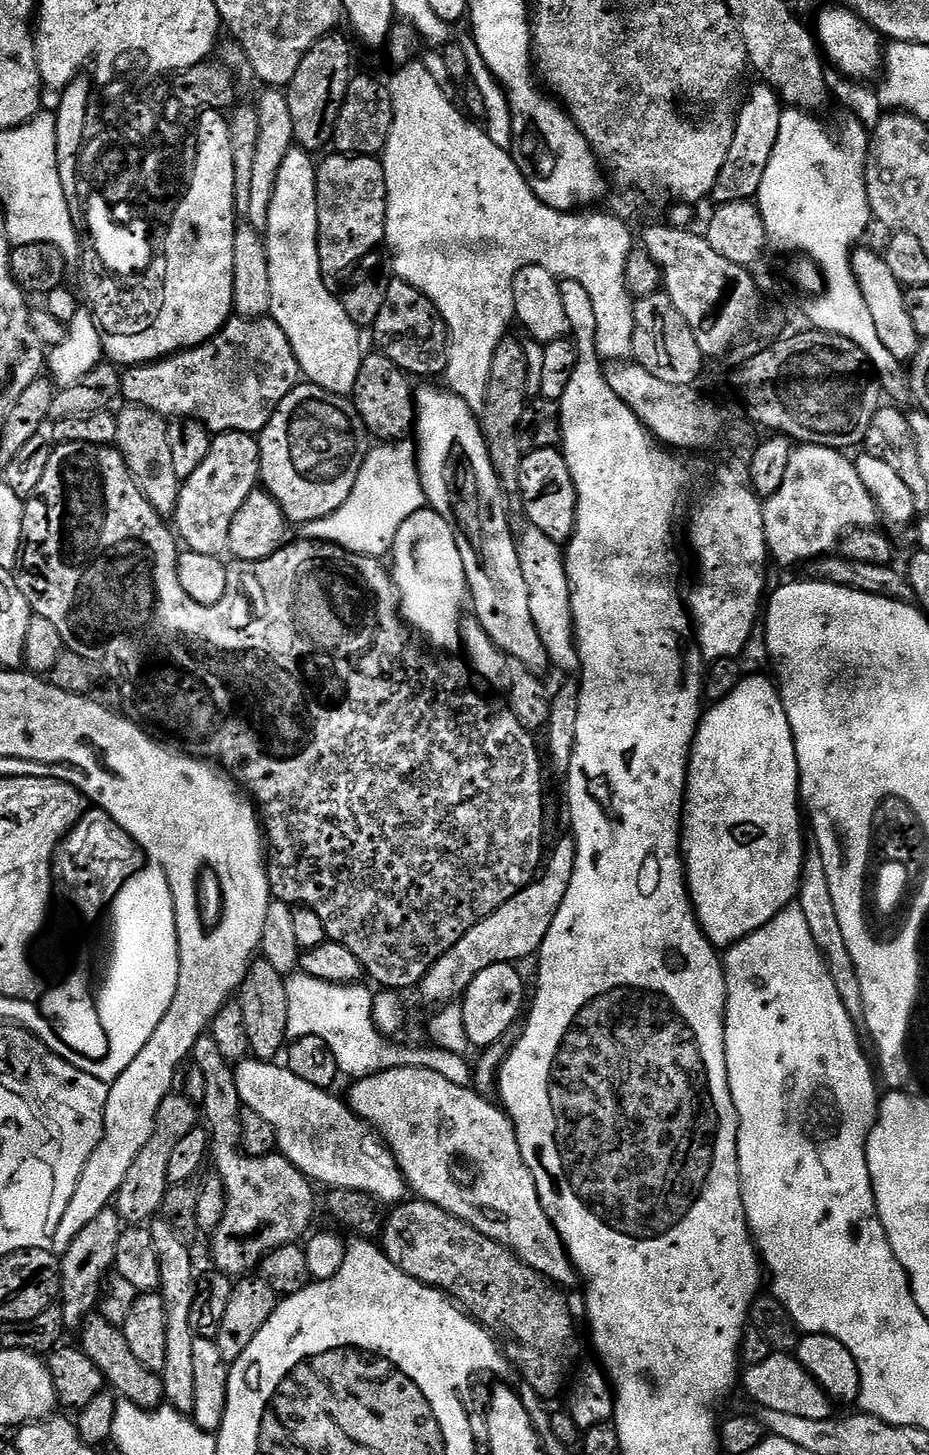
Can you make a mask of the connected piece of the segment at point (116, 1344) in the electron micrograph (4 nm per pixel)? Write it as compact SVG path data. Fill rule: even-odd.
M93 1314L84 1321L79 1329L80 1341L78 1347L98 1366L98 1370L104 1375L107 1387L119 1399L134 1402L134 1406L139 1408L154 1409L159 1408L165 1403L164 1387L159 1372L146 1370L138 1358L134 1358L130 1346L126 1342L123 1331L117 1325L106 1322L99 1314Z

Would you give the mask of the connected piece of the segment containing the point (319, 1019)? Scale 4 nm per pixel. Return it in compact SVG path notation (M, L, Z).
M292 974L286 979L287 1001L289 1002L289 1041L298 1038L313 1036L322 1038L330 1050L334 1050L334 1058L338 1062L341 1073L346 1077L359 1078L362 1076L371 1076L372 1074L386 1069L394 1068L422 1068L433 1070L436 1074L449 1079L455 1085L469 1087L473 1081L474 1074L470 1064L460 1056L464 1051L470 1048L468 1035L466 1034L466 1024L464 1022L463 1007L455 1003L443 1005L440 1012L432 1020L432 1040L440 1048L406 1048L396 1045L395 1041L385 1038L373 1024L373 991L363 988L363 983L355 984L331 984L322 982L318 978L310 978L303 974Z

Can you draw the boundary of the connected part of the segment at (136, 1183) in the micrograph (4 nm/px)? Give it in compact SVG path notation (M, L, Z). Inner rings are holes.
M169 1094L160 1103L154 1122L154 1134L150 1138L150 1142L146 1142L146 1146L142 1146L142 1154L138 1154L138 1158L134 1158L134 1166L130 1166L114 1201L116 1213L120 1215L120 1219L125 1225L147 1225L161 1211L170 1187L168 1171L170 1170L171 1154L176 1149L179 1140L186 1138L186 1134L190 1134L190 1130L194 1130L196 1127L198 1127L198 1108L187 1096Z

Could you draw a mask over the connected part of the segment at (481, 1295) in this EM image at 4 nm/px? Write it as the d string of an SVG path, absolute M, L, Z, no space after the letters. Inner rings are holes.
M419 1198L401 1202L387 1213L382 1231L382 1247L398 1270L418 1282L448 1293L476 1323L489 1329L496 1337L507 1363L511 1367L513 1364L520 1371L527 1387L542 1398L565 1391L570 1380L568 1371L576 1360L576 1332L572 1329L572 1312L568 1309L568 1300L564 1297L567 1295L552 1281L526 1266L510 1249L486 1238L466 1221Z

